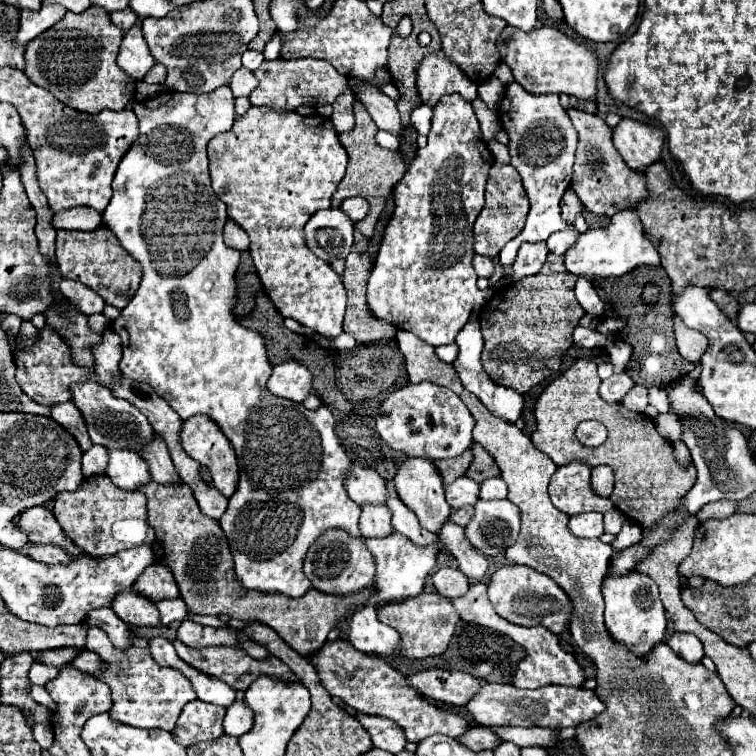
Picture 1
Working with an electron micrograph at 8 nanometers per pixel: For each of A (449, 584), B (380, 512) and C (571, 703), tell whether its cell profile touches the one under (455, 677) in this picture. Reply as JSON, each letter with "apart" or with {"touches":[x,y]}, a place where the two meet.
{"A":"apart","B":"apart","C":{"touches":[476,693]}}

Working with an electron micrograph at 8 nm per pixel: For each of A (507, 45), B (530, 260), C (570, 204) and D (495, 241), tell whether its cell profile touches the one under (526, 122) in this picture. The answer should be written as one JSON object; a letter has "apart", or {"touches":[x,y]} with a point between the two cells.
{"A":{"touches":[533,92]},"B":{"touches":[517,252]},"C":{"touches":[560,208]},"D":{"touches":[527,212]}}

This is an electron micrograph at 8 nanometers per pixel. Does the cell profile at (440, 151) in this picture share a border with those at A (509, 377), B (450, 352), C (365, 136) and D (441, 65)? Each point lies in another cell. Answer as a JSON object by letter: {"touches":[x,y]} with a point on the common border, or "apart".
{"A":{"touches":[489,298]},"B":{"touches":[445,344]},"C":{"touches":[397,182]},"D":{"touches":[452,93]}}

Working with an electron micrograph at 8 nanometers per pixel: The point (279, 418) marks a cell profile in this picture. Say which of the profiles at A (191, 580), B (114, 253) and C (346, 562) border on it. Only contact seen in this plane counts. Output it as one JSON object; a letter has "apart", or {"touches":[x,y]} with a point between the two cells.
{"A":{"touches":[241,582]},"B":{"touches":[131,255]},"C":{"touches":[314,541]}}

